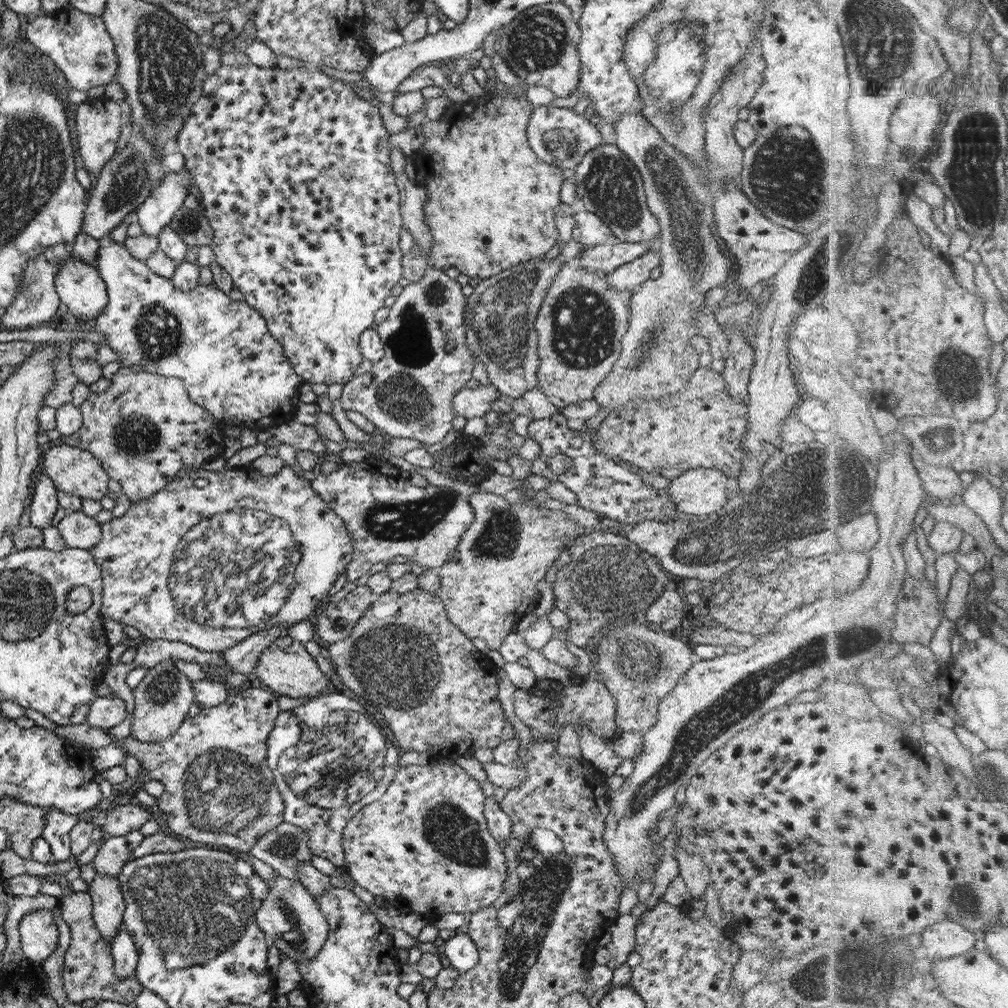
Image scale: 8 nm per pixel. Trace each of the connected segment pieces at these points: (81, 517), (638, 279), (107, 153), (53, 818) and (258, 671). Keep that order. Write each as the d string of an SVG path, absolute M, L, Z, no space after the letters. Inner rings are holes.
M81 510L65 514L55 528L61 535L65 547L69 548L88 549L97 544L102 537L100 524Z
M651 248L639 258L615 268L606 275L607 286L615 290L635 291L649 279L651 271L660 266L661 258L657 248Z
M108 98L86 99L85 102L77 104L75 108L75 132L77 132L77 152L83 161L83 166L88 172L100 172L104 164L116 152L117 137L119 136L119 104Z
M49 807L45 814L45 828L40 834L50 846L54 862L67 860L70 857L70 840L68 832L79 820L75 815L63 814Z
M281 634L265 650L261 651L250 682L273 692L276 695L287 696L291 699L320 696L327 690L327 686L334 682L332 678L325 678L317 669L315 659L305 651L300 642Z

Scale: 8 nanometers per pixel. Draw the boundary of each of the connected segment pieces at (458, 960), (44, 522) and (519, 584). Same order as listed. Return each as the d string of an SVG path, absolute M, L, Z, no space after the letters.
M464 927L445 941L443 950L450 967L455 968L458 974L466 973L478 962L477 949L474 942L467 936Z
M41 470L36 479L33 494L31 494L31 503L29 504L31 508L29 512L30 524L35 528L41 530L51 524L51 518L58 508L56 491L49 477Z
M475 492L468 500L466 500L471 507L473 516L472 521L467 527L467 530L461 535L458 543L455 545L453 554L450 556L450 560L446 560L440 567L437 568L438 577L440 578L438 589L434 592L437 598L442 602L446 617L469 639L481 638L487 645L487 648L491 650L497 650L498 646L502 643L502 640L511 632L515 631L515 625L521 615L529 612L533 612L536 607L536 594L537 582L539 582L545 572L551 568L551 565L555 563L557 557L563 550L567 549L567 546L571 541L561 541L559 537L561 534L568 536L568 538L575 538L577 532L577 525L572 515L563 513L563 511L556 509L554 511L544 507L541 501L536 501L532 504L526 504L524 498L520 498L517 501L507 503L501 496L495 496L495 494L488 494L487 492Z

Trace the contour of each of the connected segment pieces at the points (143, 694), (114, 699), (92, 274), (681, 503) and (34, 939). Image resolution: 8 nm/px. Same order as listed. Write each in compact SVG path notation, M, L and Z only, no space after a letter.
M170 659L158 662L147 670L139 685L132 690L133 718L130 736L141 743L159 743L179 729L191 704L194 703L193 689L187 677L173 667Z
M111 694L109 698L95 697L90 702L84 723L89 728L107 731L123 722L125 716L125 702L119 696Z
M73 255L61 262L54 279L54 291L68 311L85 322L94 320L108 301L96 268L83 264Z
M713 466L709 468L695 467L687 469L679 477L671 479L669 488L663 489L663 491L667 492L667 496L672 500L678 512L692 514L701 518L708 516L712 512L717 512L720 508L725 509L728 499L725 490L730 483L731 481L727 478L723 469Z
M49 909L33 910L22 916L18 932L23 959L41 964L55 950L57 927Z

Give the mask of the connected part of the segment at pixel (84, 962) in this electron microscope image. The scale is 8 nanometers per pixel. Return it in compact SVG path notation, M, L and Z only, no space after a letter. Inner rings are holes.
M71 891L57 899L57 906L60 917L70 928L71 935L61 970L61 986L67 1000L73 1004L78 1004L83 1000L109 1000L131 1005L143 988L134 976L134 972L122 979L114 973L111 945L95 928L91 916L91 899L88 893Z

